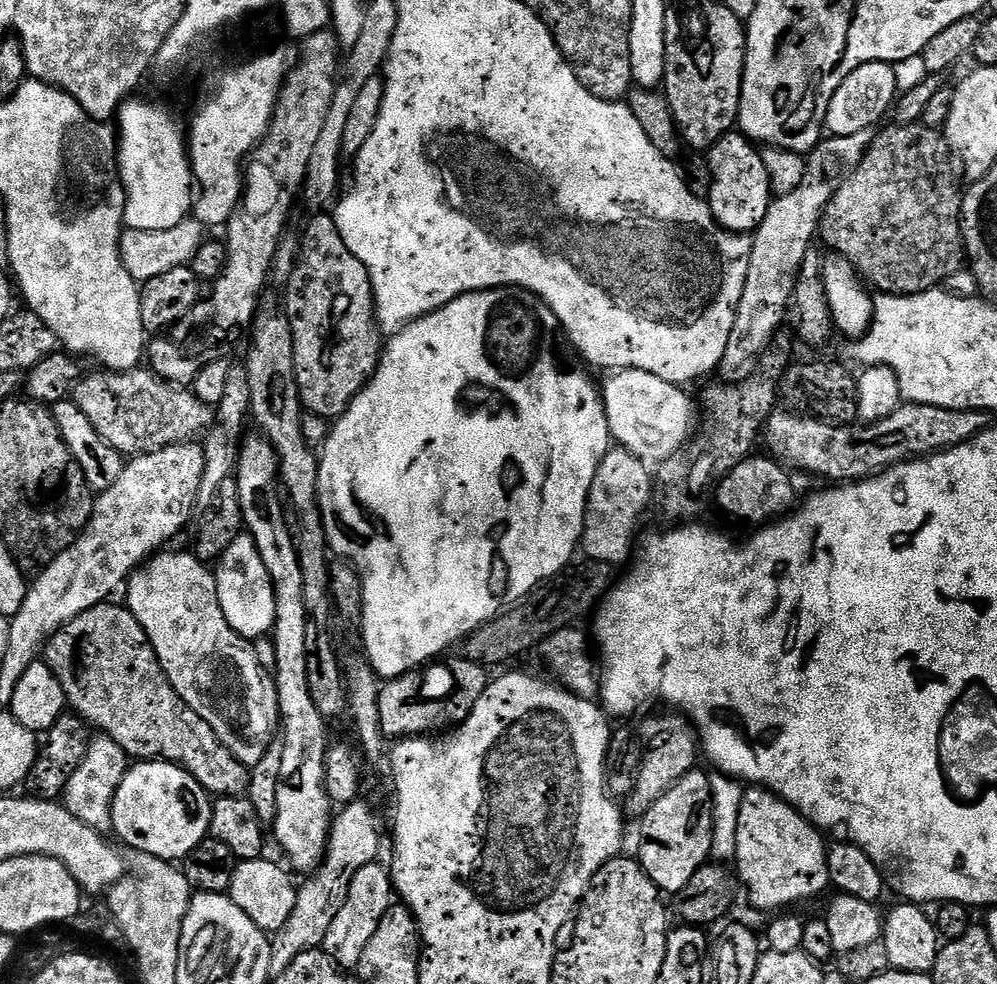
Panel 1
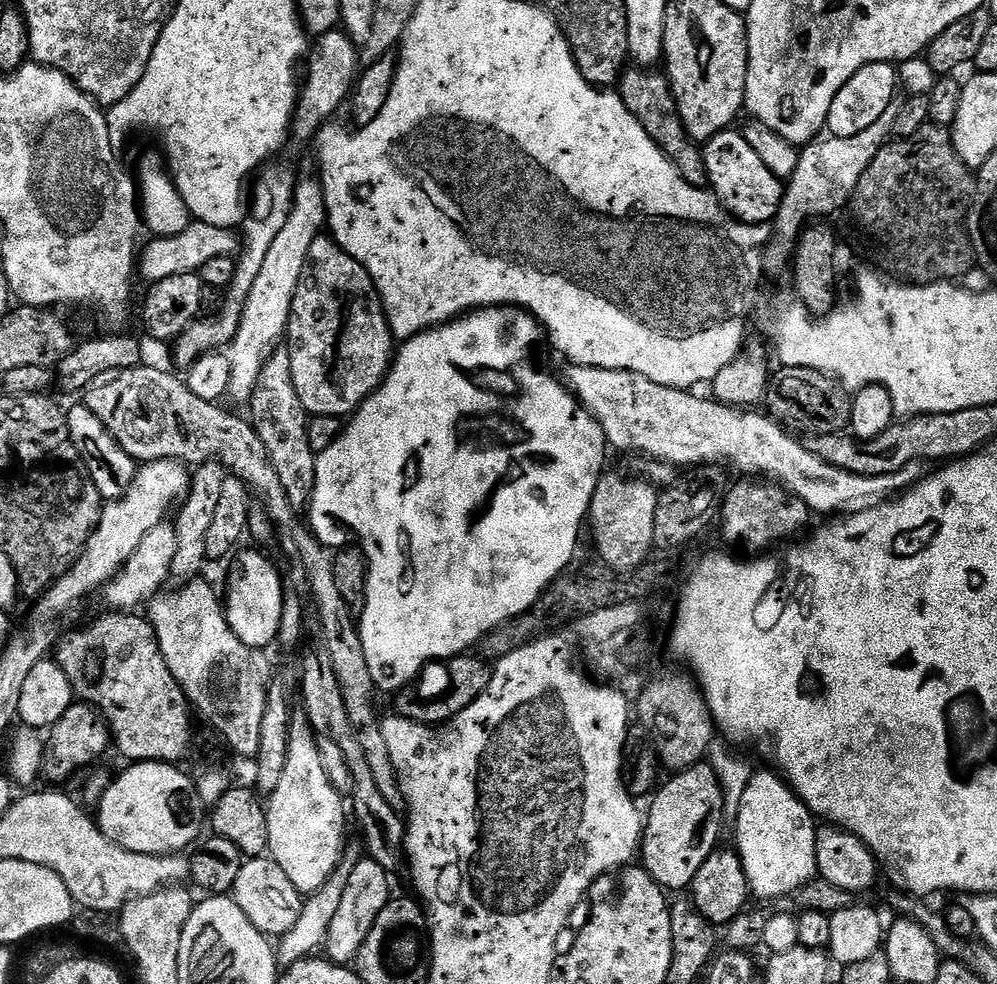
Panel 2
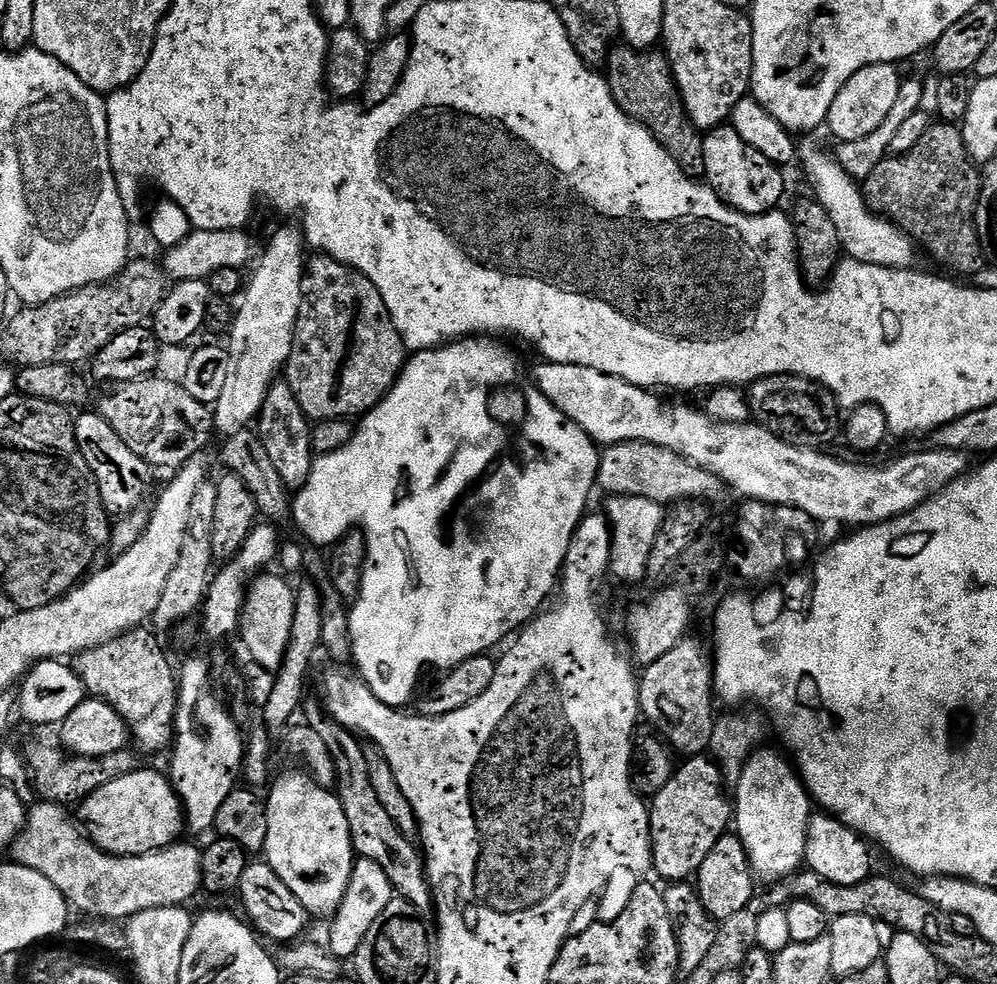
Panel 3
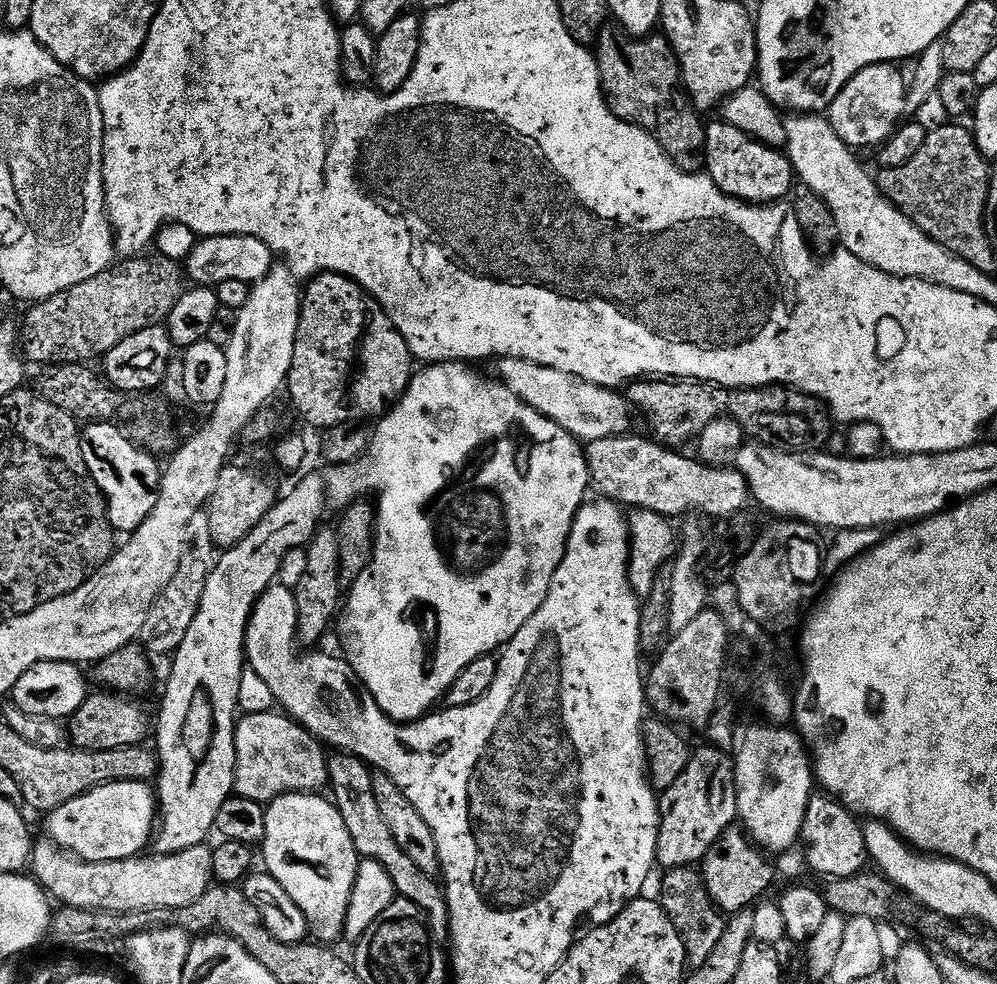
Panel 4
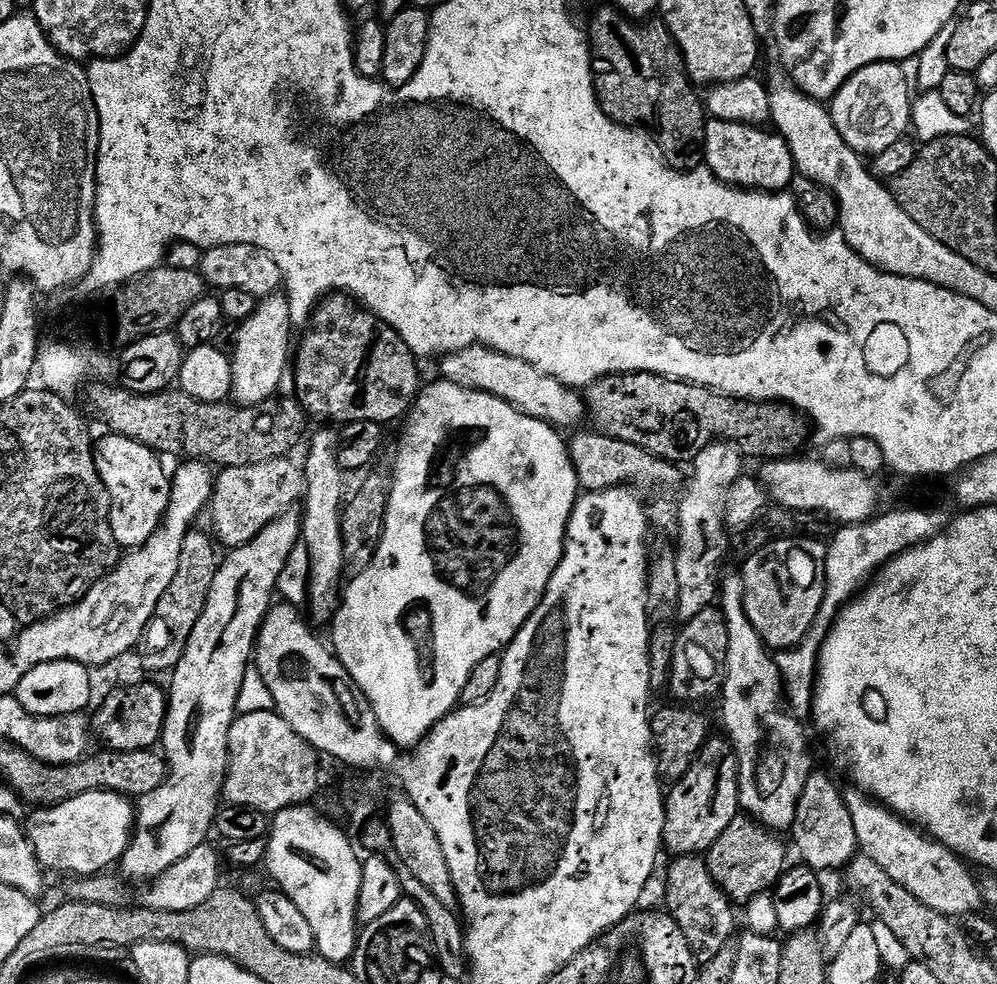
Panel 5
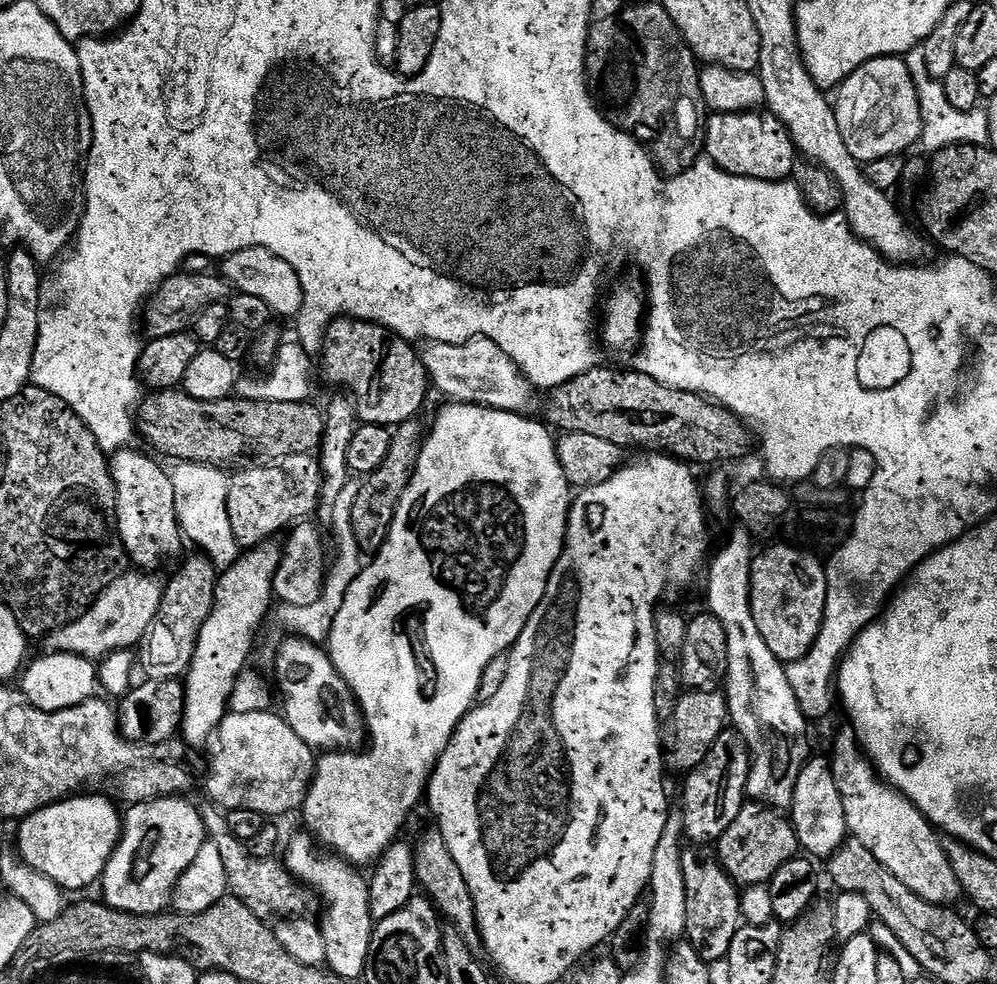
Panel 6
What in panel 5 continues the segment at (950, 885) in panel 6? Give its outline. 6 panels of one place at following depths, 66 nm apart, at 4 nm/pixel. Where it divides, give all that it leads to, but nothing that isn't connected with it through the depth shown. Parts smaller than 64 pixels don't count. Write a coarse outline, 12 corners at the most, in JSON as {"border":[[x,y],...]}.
{"border":[[859,788],[844,792],[863,855],[938,914],[981,907],[961,857]]}

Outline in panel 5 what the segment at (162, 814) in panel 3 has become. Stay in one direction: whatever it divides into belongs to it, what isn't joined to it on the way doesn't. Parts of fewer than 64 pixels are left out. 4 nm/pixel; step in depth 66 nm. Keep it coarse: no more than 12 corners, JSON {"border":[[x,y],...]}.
{"border":[[87,792],[26,820],[46,870],[98,876],[132,841],[134,804]]}

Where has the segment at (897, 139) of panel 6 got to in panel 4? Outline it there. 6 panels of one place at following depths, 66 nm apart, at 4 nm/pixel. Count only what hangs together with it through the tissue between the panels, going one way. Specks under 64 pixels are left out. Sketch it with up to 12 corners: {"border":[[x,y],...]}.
{"border":[[892,64],[852,76],[826,116],[853,150],[905,119],[906,76]]}

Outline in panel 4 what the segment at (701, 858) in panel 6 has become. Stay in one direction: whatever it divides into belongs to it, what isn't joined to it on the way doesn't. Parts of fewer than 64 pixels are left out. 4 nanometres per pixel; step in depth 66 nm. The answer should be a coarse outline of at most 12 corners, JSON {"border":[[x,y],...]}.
{"border":[[695,867],[670,868],[658,893],[689,965],[718,946],[726,923]]}

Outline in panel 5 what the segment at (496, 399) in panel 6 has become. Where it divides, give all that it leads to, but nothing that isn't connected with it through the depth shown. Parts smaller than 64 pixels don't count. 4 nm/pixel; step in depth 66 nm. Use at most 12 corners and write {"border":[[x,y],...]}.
{"border":[[483,344],[447,353],[443,379],[575,429],[575,388]]}

